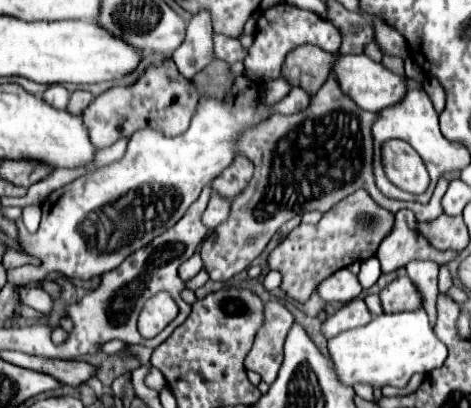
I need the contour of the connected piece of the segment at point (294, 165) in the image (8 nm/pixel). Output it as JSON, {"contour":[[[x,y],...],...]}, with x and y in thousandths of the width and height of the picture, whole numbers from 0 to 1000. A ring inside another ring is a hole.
{"contour":[[[699,191],[660,240],[660,260],[618,284],[580,279],[507,343],[507,363],[541,402],[533,456],[490,495],[486,539],[448,569],[431,603],[427,632],[452,691],[482,691],[563,613],[584,569],[631,525],[673,515],[699,520],[720,490],[771,461],[788,485],[830,525],[868,510],[890,544],[919,544],[941,525],[936,485],[949,466],[949,436],[932,436],[915,490],[907,500],[847,495],[822,485],[796,461],[792,436],[792,333],[788,309],[805,289],[800,275],[762,265],[724,216],[711,191]]]}

